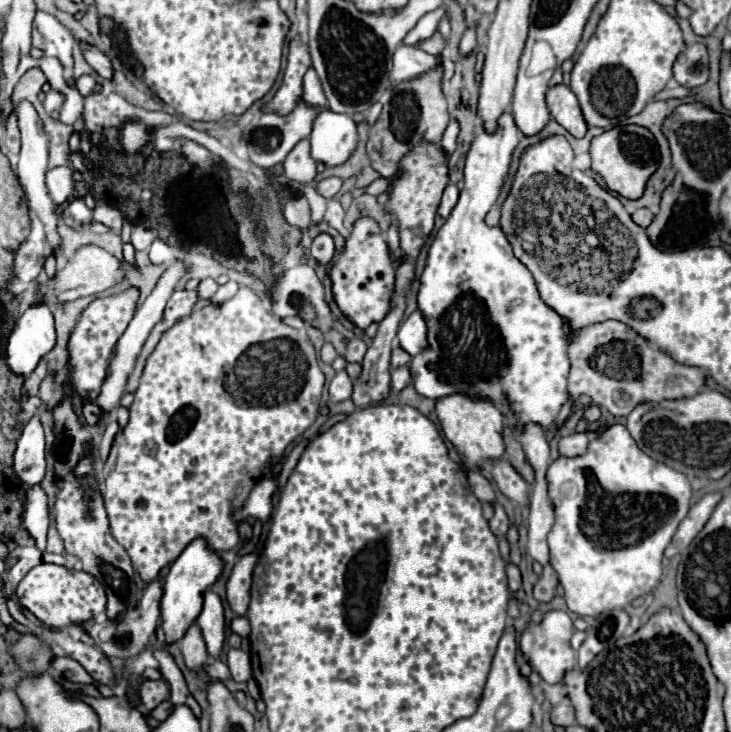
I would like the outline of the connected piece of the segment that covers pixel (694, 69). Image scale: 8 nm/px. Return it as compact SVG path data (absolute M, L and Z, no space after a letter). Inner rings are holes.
M692 44L674 62L674 78L686 88L702 86L708 80L708 52L704 44Z

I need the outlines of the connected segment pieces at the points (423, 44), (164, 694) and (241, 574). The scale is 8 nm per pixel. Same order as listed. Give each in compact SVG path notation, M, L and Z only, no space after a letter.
M438 30L434 32L434 36L430 36L430 38L426 38L426 40L420 40L420 42L416 44L416 48L424 50L424 52L428 52L428 54L432 54L432 56L440 56L442 50L444 50L444 46L446 46L446 40L444 40L444 36L442 36Z
M144 680L140 686L140 700L150 710L154 710L162 700L168 698L168 684L164 680Z
M257 550L252 554L246 554L242 556L228 582L226 582L226 596L228 596L228 604L230 608L238 614L238 616L246 616L248 612L248 602L250 602L250 582L252 582L252 570L254 570L254 564L258 560L259 555Z

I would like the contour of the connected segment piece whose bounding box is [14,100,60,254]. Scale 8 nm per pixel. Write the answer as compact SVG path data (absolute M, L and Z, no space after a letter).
M28 100L18 102L14 112L18 116L18 128L20 128L20 134L22 134L22 150L20 150L20 160L18 160L18 166L16 166L16 174L20 178L20 184L24 186L30 210L36 212L40 216L40 220L44 222L46 238L48 238L48 244L50 244L52 252L58 254L60 238L56 234L56 226L58 226L58 218L60 216L56 214L56 204L48 196L46 182L44 182L44 176L46 176L46 170L48 170L48 138L46 138L46 132L44 132L44 124L42 124L36 108Z

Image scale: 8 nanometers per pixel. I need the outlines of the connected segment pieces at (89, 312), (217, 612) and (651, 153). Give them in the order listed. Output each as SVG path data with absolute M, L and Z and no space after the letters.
M136 286L126 288L120 294L108 296L108 298L98 298L86 306L86 310L80 314L70 340L68 340L68 370L70 370L70 384L74 386L74 394L80 396L80 400L96 400L100 394L102 382L106 380L108 374L108 362L114 356L116 340L124 334L124 328L128 328L134 312L136 312L136 302L140 298L140 290Z
M212 590L204 592L204 608L196 618L196 624L202 630L208 654L218 658L224 644L224 608L222 600Z
M636 124L616 126L596 136L590 146L590 156L592 156L592 170L606 180L608 188L630 200L636 200L642 196L648 178L652 176L652 172L658 168L658 162L660 162L658 144L652 132Z

